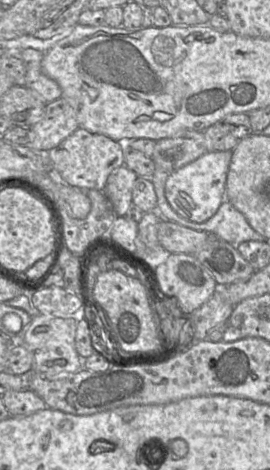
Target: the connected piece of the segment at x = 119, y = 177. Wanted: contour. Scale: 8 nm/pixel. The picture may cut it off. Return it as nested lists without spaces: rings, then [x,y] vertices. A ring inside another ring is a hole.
[[[124,164],[108,176],[103,192],[117,216],[125,216],[132,205],[133,186],[137,178],[138,175]]]

